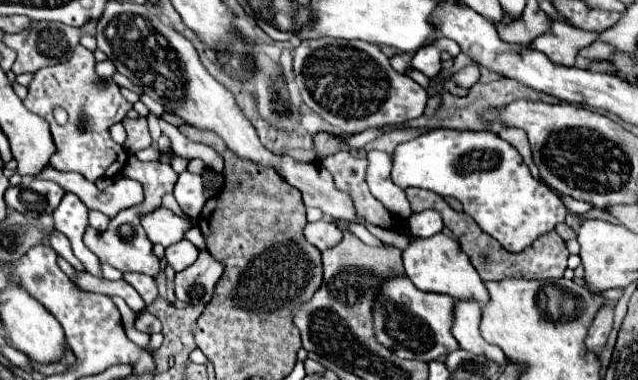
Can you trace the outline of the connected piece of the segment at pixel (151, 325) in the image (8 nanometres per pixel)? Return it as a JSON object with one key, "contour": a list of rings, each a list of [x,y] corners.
{"contour":[[[143,309],[143,315],[137,319],[135,329],[151,335],[151,333],[159,333],[159,331],[161,331],[161,323],[157,321],[157,317],[153,317],[151,313],[147,313],[147,311]]]}

